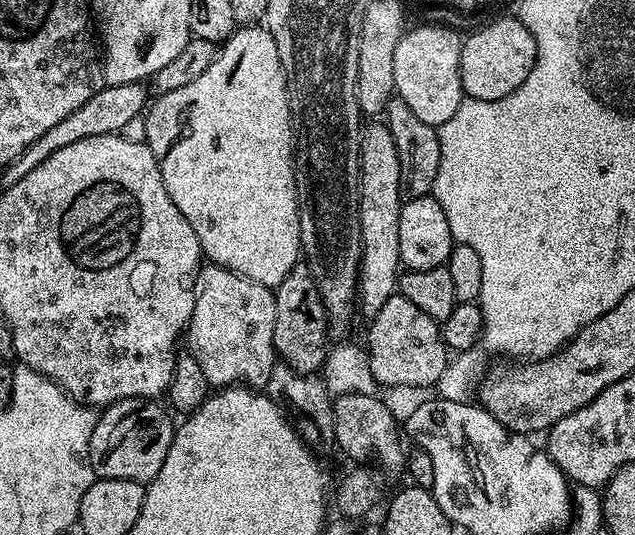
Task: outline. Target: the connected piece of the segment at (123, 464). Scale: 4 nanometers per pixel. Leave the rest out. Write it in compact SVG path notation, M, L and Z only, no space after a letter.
M143 399L138 403L120 403L118 405L108 405L98 414L95 426L93 427L93 439L89 443L89 459L91 460L91 466L95 472L96 478L102 479L108 477L109 479L129 479L130 481L138 481L140 483L149 483L157 475L157 471L161 471L161 463L165 463L165 455L169 455L169 447L173 443L175 438L175 431L177 428L176 422L171 422L172 414L159 406L159 403L156 403L151 399Z

